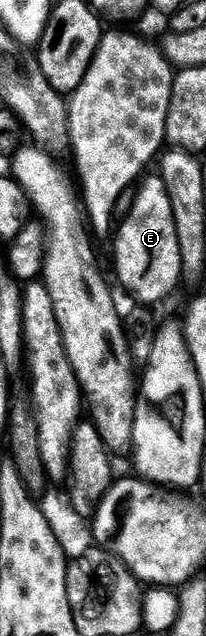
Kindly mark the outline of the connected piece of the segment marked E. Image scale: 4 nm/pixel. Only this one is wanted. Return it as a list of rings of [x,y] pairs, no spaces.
[[[160,175],[147,177],[136,186],[135,203],[120,222],[121,230],[118,228],[115,233],[117,277],[121,280],[122,287],[134,297],[134,302],[146,307],[156,307],[155,305],[167,300],[176,291],[177,284],[182,284],[183,278],[179,238],[176,235],[175,217],[167,187]]]

